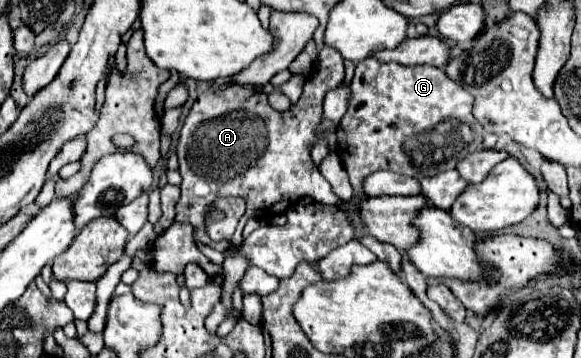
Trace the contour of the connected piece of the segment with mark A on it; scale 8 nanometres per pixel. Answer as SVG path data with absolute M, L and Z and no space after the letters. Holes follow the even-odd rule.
M322 47L316 71L306 79L300 101L288 111L280 113L272 109L264 93L238 85L200 93L178 139L176 153L182 175L182 197L176 205L176 221L190 223L194 227L196 241L225 253L231 245L240 247L246 219L268 219L280 215L302 197L310 196L317 203L333 204L347 213L355 228L355 239L360 240L364 236L363 225L356 211L354 217L354 209L361 197L355 194L348 203L341 204L319 169L310 163L310 149L318 141L322 125L324 95L330 87L338 87L342 79L342 55L338 55L334 47ZM222 195L242 195L246 199L246 213L230 242L213 242L206 233L206 221L223 218L222 211L211 208L212 203Z

